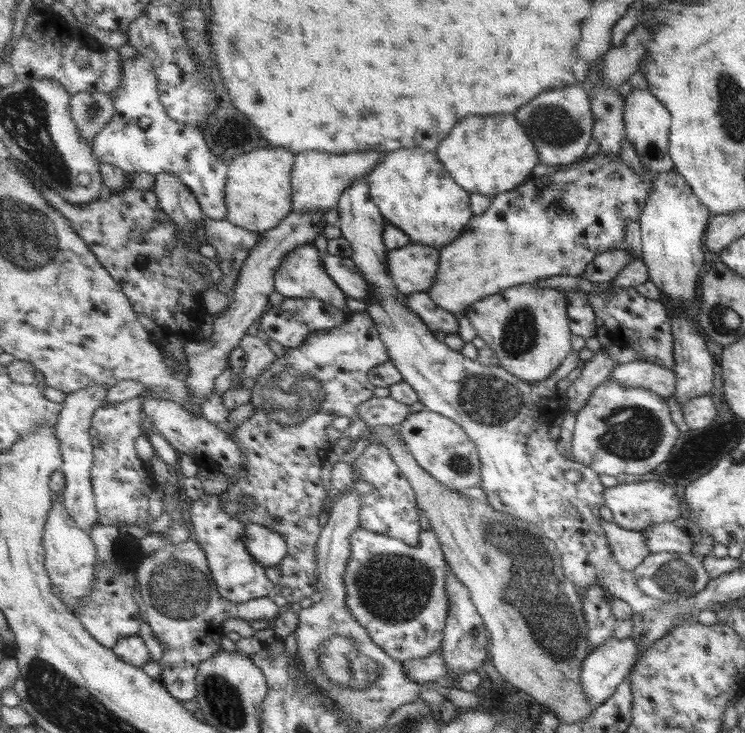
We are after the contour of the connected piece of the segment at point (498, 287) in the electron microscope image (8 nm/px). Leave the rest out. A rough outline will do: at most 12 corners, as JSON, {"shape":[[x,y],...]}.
{"shape":[[598,152],[493,196],[440,249],[457,314],[582,275],[626,240],[654,171]]}

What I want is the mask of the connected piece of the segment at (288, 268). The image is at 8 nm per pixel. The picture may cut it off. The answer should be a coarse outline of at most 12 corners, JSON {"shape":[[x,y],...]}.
{"shape":[[313,243],[275,271],[284,298],[315,298],[351,313],[349,296]]}

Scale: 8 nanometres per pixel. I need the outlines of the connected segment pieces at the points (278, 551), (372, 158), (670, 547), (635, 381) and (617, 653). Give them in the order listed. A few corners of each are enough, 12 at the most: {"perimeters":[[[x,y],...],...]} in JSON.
{"perimeters":[[[245,525],[247,551],[265,567],[287,556],[282,536],[263,525]],[[383,153],[295,155],[292,212],[337,208]],[[673,522],[642,534],[651,553],[693,554],[693,538]],[[641,360],[619,363],[610,378],[621,386],[676,395],[675,370]],[[631,636],[611,638],[581,671],[583,694],[595,710],[643,656]]]}

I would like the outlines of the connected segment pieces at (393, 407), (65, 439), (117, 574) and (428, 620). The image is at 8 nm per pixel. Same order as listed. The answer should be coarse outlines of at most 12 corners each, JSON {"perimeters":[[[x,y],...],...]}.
{"perimeters":[[[373,397],[357,409],[363,421],[400,425],[411,405],[388,397]],[[109,385],[66,395],[55,427],[66,487],[80,530],[100,524],[92,480],[91,427]],[[121,535],[97,560],[95,591],[75,612],[113,649],[138,636],[136,572],[145,554]],[[359,528],[347,605],[401,662],[442,649],[448,562]]]}

